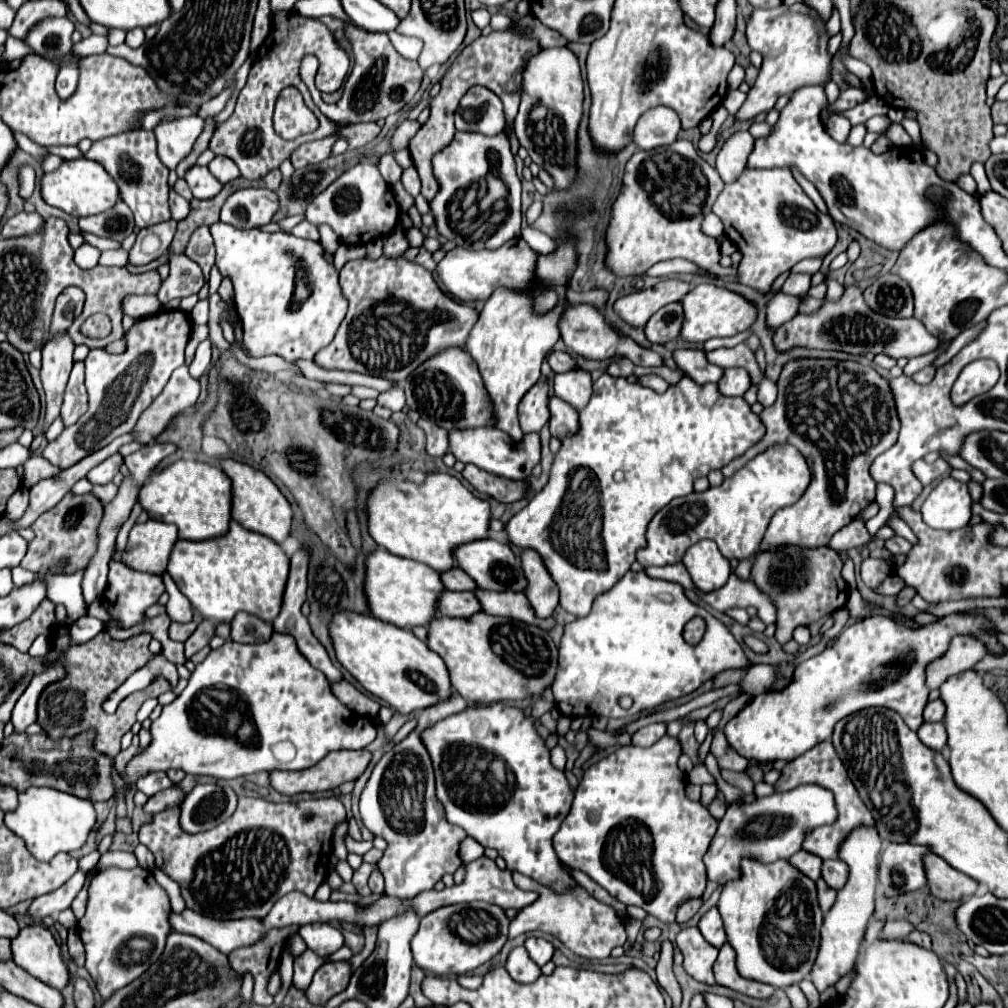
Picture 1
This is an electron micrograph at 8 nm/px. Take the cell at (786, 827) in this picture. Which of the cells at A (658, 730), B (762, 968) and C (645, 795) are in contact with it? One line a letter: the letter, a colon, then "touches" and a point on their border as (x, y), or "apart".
A: apart
B: touches (755, 860)
C: touches (707, 849)

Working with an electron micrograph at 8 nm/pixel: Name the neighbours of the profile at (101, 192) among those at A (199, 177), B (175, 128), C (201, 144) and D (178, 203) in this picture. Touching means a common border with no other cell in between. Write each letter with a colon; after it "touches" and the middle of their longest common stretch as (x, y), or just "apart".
A: apart
B: apart
C: apart
D: apart

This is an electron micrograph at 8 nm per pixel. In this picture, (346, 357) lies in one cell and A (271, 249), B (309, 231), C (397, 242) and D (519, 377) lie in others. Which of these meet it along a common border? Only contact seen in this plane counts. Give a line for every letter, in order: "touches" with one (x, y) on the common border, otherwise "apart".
A: touches (343, 317)
B: apart
C: touches (392, 257)
D: touches (471, 329)

